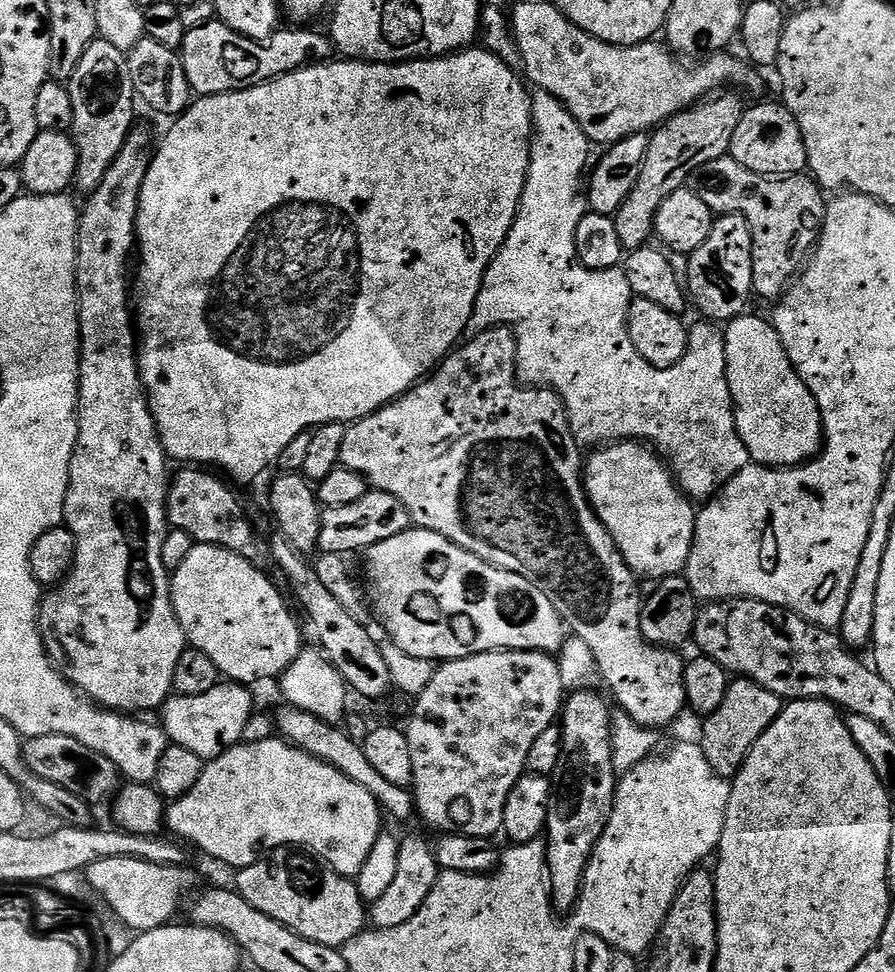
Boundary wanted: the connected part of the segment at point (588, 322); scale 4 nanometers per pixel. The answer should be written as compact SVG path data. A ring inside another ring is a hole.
M539 90L533 91L531 97L532 145L530 146L530 170L526 174L526 186L522 190L522 198L518 206L518 214L514 218L514 226L482 278L482 286L478 290L478 298L474 302L472 321L468 323L468 332L475 334L484 332L488 328L510 326L512 331L516 333L516 379L525 386L550 388L559 394L564 403L564 408L568 412L568 421L577 444L581 446L587 446L587 444L607 446L618 444L621 440L647 442L658 453L659 459L670 469L671 475L680 485L680 489L684 491L685 496L693 502L707 502L750 464L746 446L742 444L742 440L738 436L738 430L735 428L735 414L732 407L730 386L727 385L724 332L712 322L700 322L704 324L696 325L693 323L688 329L688 353L673 368L650 366L650 362L646 362L646 358L642 358L642 354L638 354L638 350L634 350L634 342L630 342L630 334L628 333L628 311L634 297L623 267L602 270L586 269L577 261L575 230L577 230L579 222L582 221L586 213L586 200L582 195L582 177L589 167L588 148L590 149L590 141L586 138L582 126L578 126L578 122L574 122L574 118L566 110L566 106L562 106L562 102L558 102L558 98Z

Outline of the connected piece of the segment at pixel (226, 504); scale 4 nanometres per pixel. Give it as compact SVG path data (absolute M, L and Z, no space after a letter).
M192 466L180 471L184 472L177 476L175 473L168 485L169 525L178 530L186 530L186 534L190 534L196 544L213 544L231 552L239 552L242 558L259 565L260 544L256 541L256 532L252 529L239 498L223 484L225 481L211 471L197 470Z

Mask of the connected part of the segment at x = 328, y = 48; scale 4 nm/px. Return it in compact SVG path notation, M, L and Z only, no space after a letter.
M219 22L189 27L184 44L179 48L180 61L193 93L217 96L223 92L237 92L265 84L275 76L290 74L309 64L327 64L333 59L331 35L315 32L312 26L281 27L267 40L251 40Z

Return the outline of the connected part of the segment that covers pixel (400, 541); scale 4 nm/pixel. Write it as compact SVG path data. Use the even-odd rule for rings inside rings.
M410 526L402 534L394 534L394 538L386 538L386 542L367 548L362 559L364 584L368 587L366 600L373 617L384 627L384 636L414 658L443 662L483 652L504 652L507 648L559 653L566 625L546 594L526 582L526 578L504 568L495 568L434 530Z

